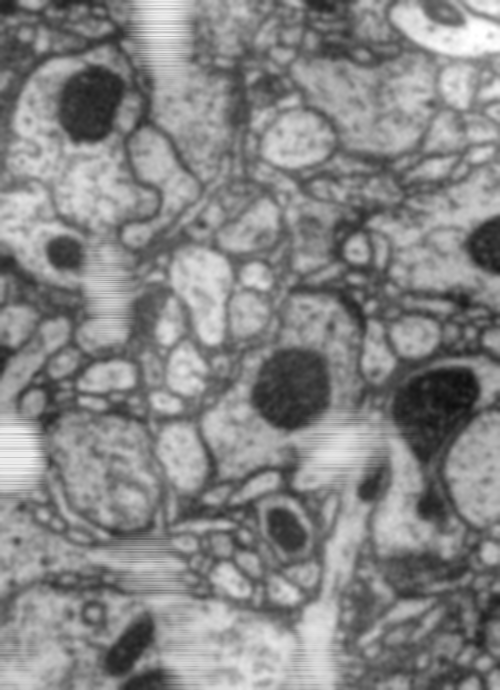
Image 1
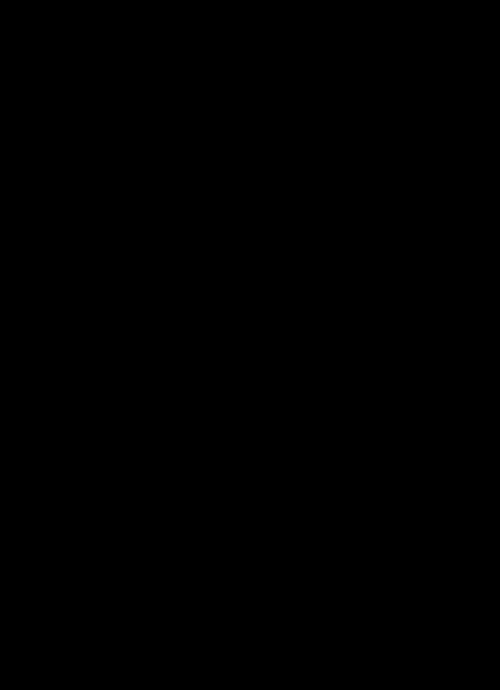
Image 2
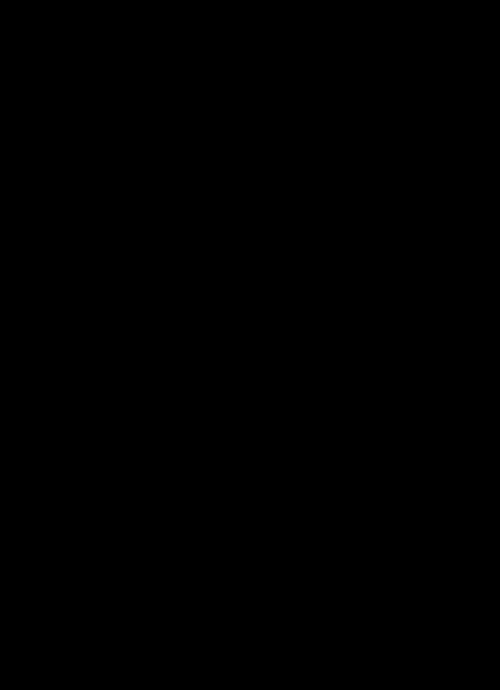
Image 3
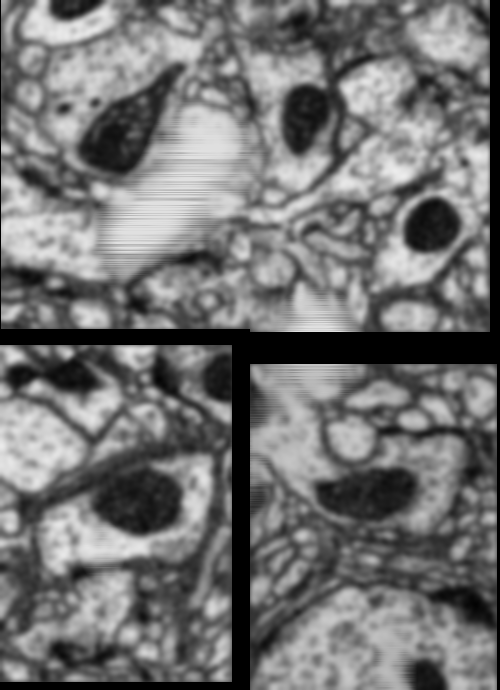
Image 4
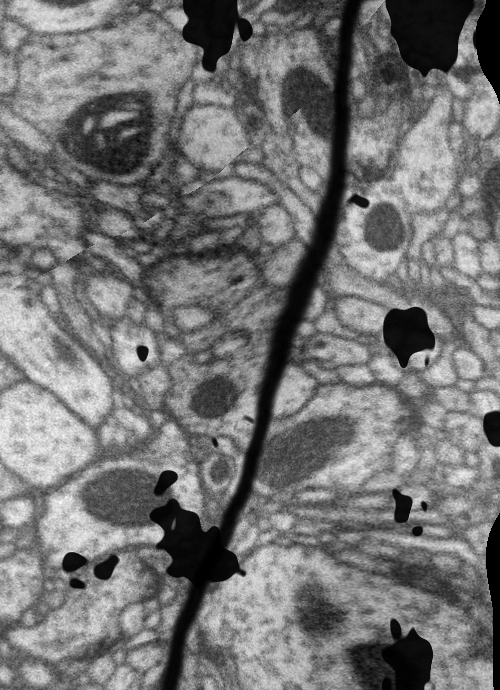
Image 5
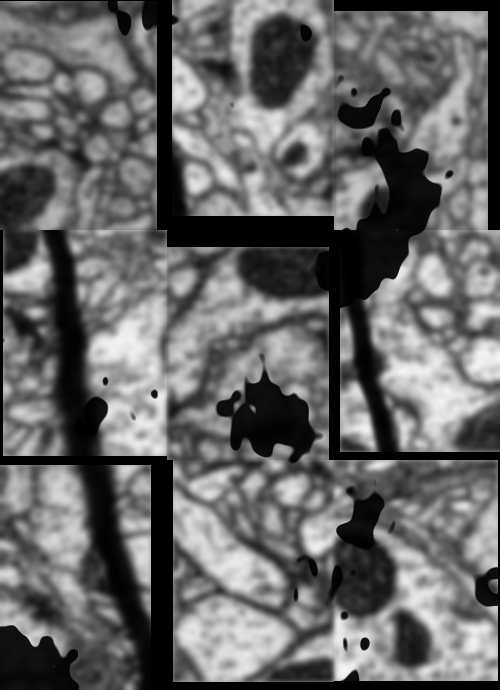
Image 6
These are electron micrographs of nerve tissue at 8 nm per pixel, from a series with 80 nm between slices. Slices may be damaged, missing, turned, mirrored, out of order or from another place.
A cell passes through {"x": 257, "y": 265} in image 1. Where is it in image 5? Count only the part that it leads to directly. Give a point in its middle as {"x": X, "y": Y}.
{"x": 277, "y": 227}

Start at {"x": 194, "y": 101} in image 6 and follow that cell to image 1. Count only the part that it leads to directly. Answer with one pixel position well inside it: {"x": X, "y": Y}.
{"x": 301, "y": 139}

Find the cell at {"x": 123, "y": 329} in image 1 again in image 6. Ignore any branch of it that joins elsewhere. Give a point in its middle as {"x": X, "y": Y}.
{"x": 23, "y": 65}

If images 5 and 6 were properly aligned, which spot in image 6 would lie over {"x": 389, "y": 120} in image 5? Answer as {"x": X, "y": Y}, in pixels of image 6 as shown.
{"x": 400, "y": 101}

